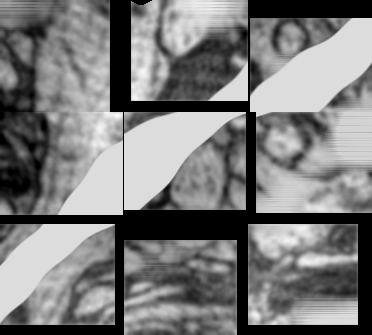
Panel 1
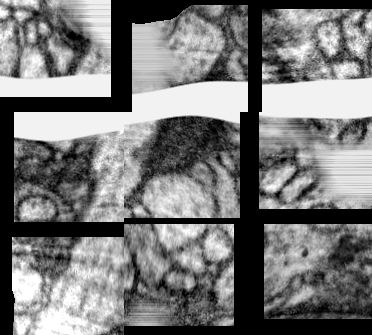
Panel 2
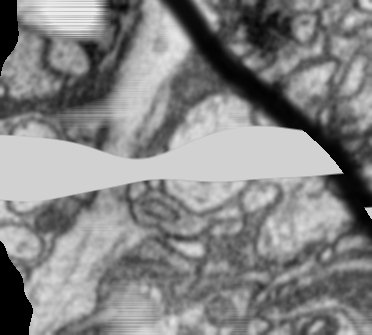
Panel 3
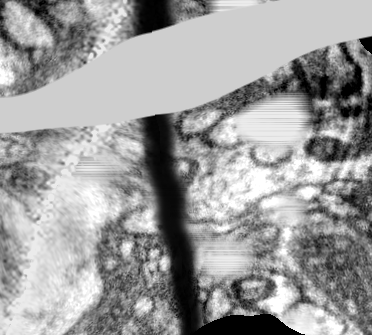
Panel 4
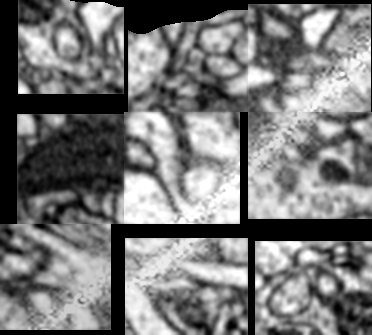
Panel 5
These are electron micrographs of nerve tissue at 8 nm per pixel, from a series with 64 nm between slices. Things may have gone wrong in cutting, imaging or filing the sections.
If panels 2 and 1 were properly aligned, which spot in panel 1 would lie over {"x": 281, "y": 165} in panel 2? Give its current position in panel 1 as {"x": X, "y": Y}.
{"x": 280, "y": 133}

